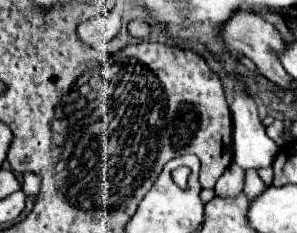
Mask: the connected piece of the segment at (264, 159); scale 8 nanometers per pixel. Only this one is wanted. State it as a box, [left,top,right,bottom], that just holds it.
[231,87,279,169]

